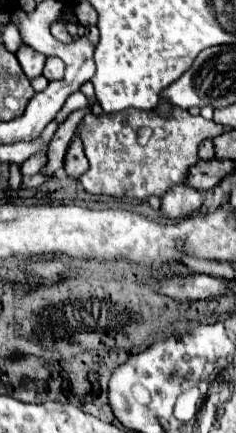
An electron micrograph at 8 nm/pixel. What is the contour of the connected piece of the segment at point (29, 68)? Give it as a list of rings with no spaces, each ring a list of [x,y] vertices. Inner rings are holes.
[[[22,43],[19,51],[17,51],[17,57],[19,57],[19,63],[21,63],[21,67],[23,67],[23,73],[25,73],[29,79],[41,75],[43,65],[45,65],[46,61],[45,55]]]

